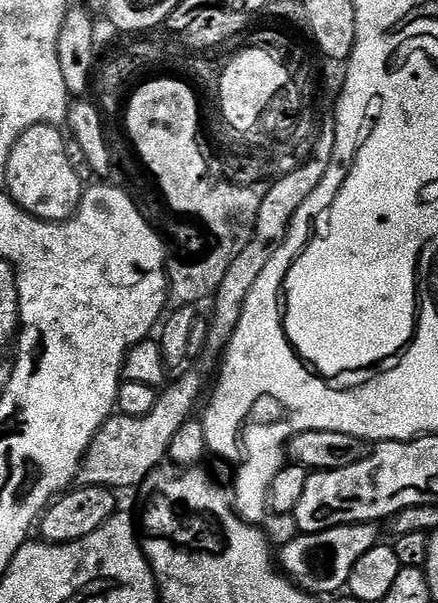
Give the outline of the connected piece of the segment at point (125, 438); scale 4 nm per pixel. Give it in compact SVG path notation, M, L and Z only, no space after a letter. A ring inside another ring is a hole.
M197 371L186 375L178 374L173 384L170 382L157 396L157 404L149 413L141 417L114 413L91 441L89 451L81 461L76 482L87 487L140 488L141 482L166 462L169 446L183 425L194 414L197 398L205 383Z

